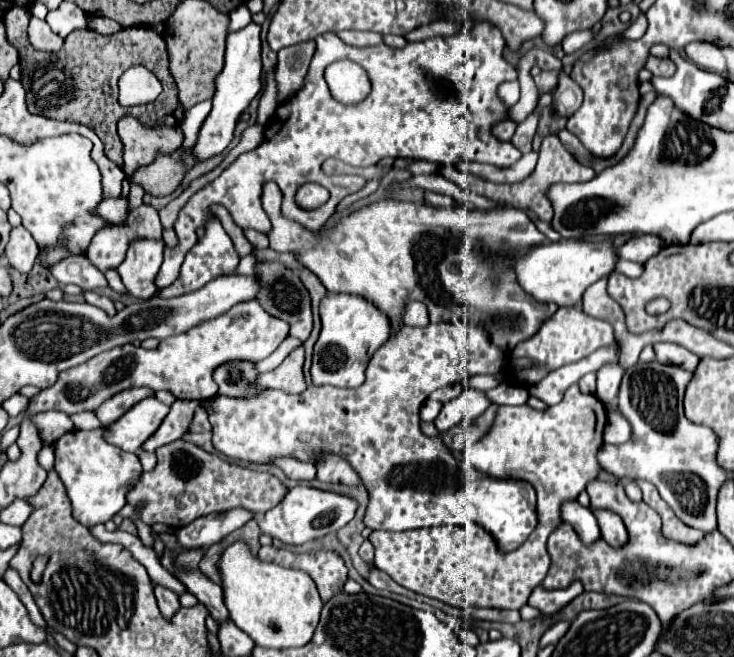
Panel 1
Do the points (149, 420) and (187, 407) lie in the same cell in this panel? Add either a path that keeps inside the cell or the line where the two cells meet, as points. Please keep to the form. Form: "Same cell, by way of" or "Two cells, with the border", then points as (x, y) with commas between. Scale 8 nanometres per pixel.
Two cells, with the border (154, 453), (145, 452), (142, 449), (142, 445), (161, 426), (163, 420), (170, 412), (170, 407)

